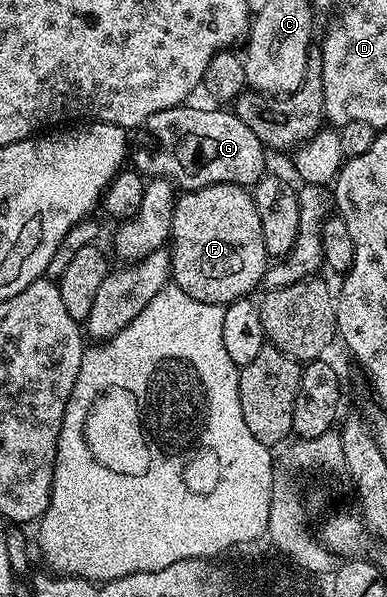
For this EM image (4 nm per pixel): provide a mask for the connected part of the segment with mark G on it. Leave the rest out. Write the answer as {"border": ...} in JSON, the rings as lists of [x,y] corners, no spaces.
{"border":[[[193,104],[178,105],[176,107],[169,108],[168,110],[160,111],[159,114],[152,114],[152,118],[148,118],[145,124],[141,125],[137,129],[136,135],[132,140],[132,164],[137,171],[141,172],[143,177],[153,178],[159,177],[161,179],[167,179],[172,184],[176,185],[181,191],[190,191],[192,189],[203,189],[209,184],[230,184],[240,185],[245,188],[253,187],[259,180],[265,175],[266,168],[266,149],[260,142],[260,138],[256,137],[251,129],[244,122],[240,121],[240,118],[235,115],[232,110],[226,108],[218,108],[222,110],[208,110],[206,108],[198,108],[192,106]]]}

